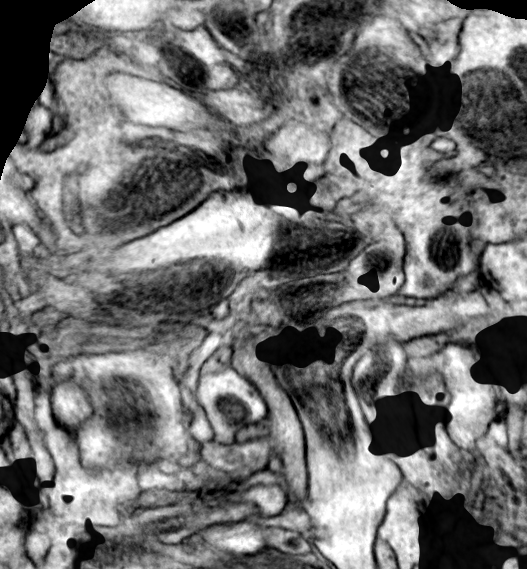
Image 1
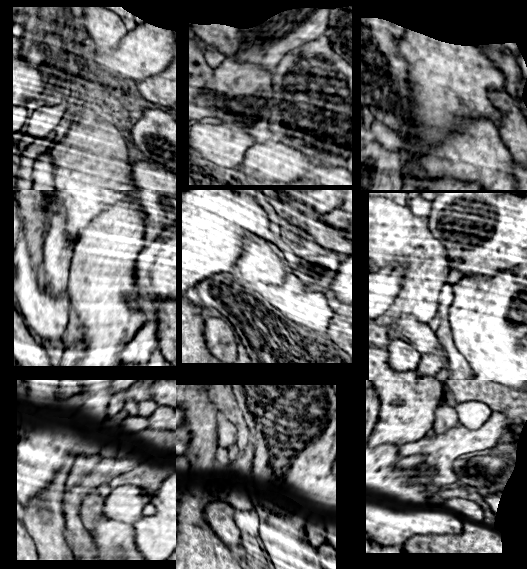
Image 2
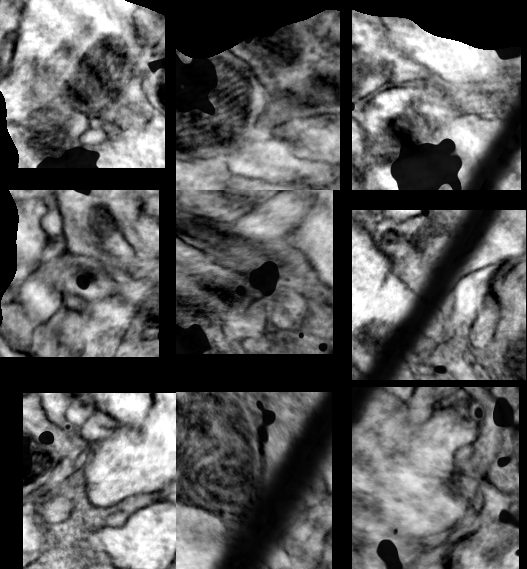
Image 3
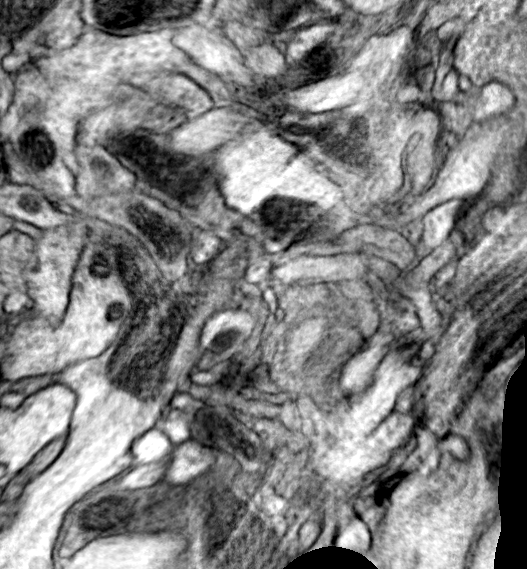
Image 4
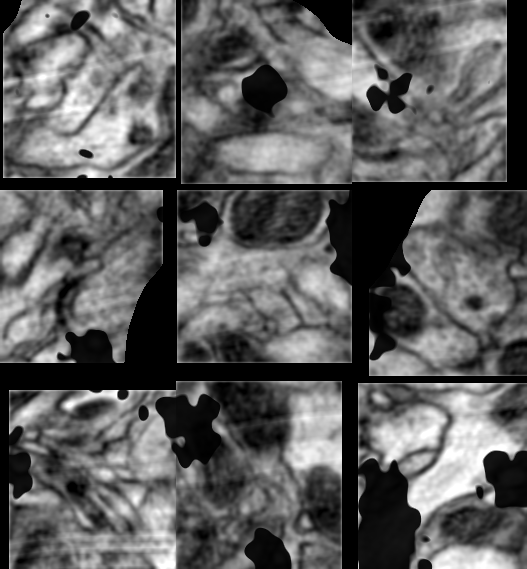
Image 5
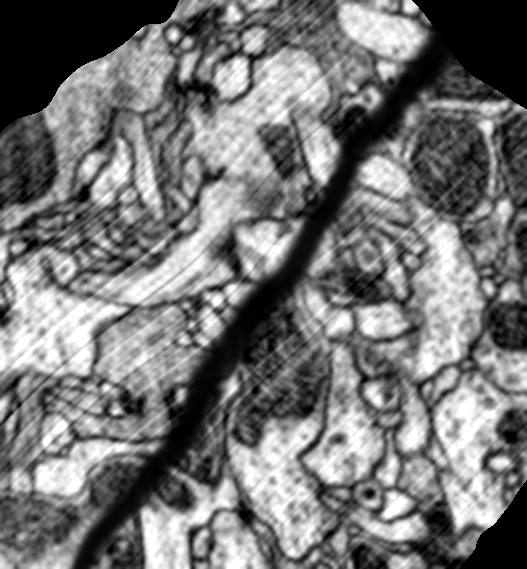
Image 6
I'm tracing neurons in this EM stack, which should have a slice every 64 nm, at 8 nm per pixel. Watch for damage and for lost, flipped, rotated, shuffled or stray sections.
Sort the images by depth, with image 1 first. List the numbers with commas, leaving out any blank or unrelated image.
1, 5, 4, 3, 6, 2

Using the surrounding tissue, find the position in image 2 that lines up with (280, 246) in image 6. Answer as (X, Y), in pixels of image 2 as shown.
(162, 263)

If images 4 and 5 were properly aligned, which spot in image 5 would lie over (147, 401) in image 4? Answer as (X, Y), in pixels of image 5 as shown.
(519, 443)

